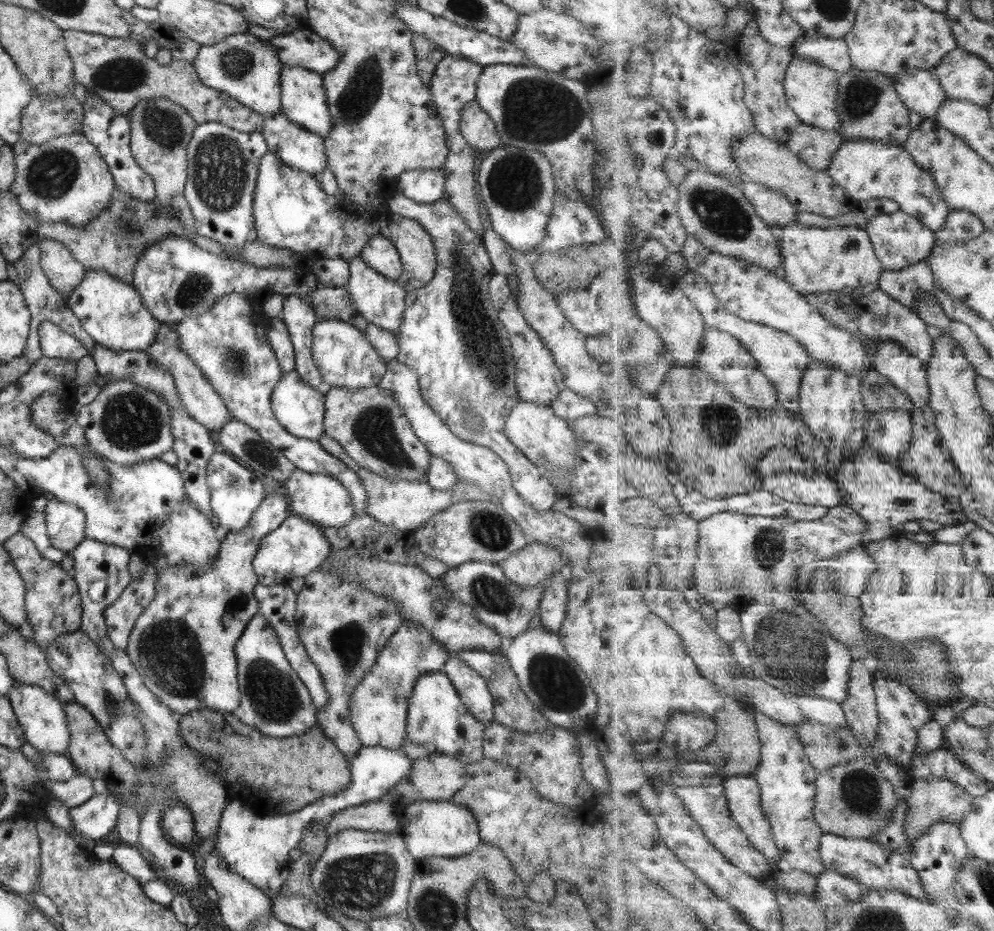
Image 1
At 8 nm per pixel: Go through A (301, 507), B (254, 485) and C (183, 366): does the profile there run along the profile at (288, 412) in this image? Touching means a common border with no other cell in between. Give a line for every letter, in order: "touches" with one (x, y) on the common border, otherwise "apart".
A: apart
B: apart
C: apart

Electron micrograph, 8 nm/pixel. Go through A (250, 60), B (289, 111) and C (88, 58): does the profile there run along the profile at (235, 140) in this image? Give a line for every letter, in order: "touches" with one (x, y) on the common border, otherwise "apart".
A: apart
B: apart
C: touches (228, 127)

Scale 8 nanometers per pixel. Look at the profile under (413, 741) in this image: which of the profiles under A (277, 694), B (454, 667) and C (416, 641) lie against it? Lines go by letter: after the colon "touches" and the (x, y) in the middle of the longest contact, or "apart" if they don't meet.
A: apart
B: touches (459, 698)
C: touches (407, 705)

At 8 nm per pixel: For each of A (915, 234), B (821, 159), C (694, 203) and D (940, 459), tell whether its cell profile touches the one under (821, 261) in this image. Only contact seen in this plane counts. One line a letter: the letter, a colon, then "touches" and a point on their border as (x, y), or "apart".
A: touches (874, 248)
B: apart
C: touches (783, 258)
D: apart

